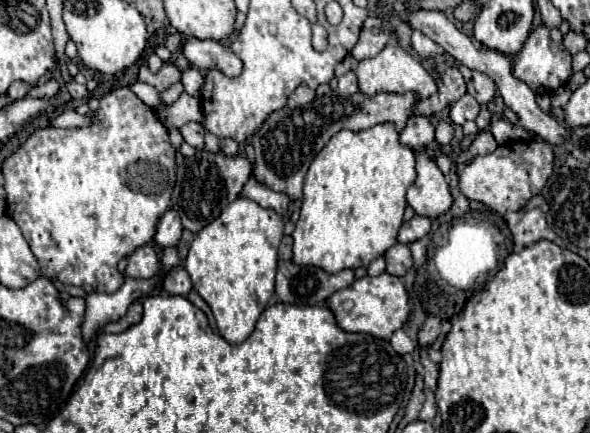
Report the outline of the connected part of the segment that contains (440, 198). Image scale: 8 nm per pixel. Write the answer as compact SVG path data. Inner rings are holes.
M424 150L416 152L416 162L418 178L408 188L408 204L414 208L416 216L436 218L440 214L446 214L452 206L452 194L442 172L438 170L436 162L426 156Z

